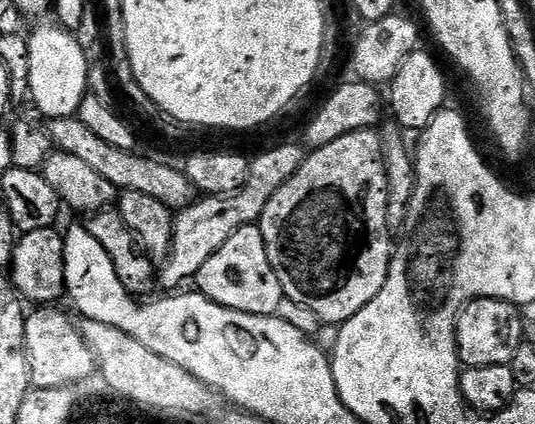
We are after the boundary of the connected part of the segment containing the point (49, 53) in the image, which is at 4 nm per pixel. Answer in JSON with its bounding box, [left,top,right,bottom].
[28,25,90,120]

